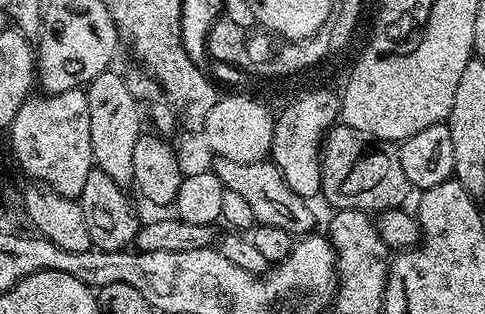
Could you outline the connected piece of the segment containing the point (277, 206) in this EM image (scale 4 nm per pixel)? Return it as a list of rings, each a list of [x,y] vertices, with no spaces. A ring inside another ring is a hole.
[[[266,158],[255,162],[231,162],[214,159],[211,170],[223,182],[227,191],[235,191],[251,206],[257,224],[279,226],[279,230],[287,230],[295,238],[312,233],[313,212],[309,209],[310,201],[306,197],[295,194],[291,186],[283,178],[272,159]]]

